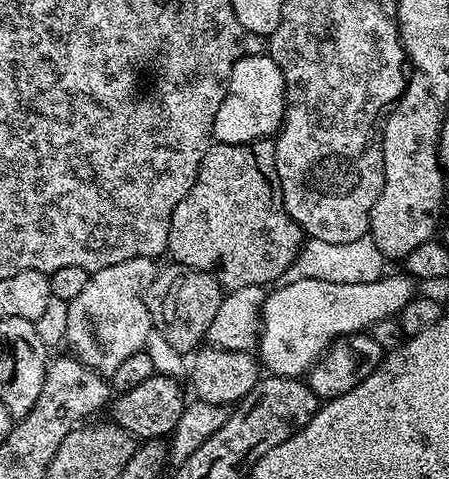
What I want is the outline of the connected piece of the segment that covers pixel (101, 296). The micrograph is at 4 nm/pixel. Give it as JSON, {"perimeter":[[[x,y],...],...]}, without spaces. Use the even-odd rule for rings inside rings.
{"perimeter":[[[148,256],[146,258],[130,258],[123,262],[114,263],[112,266],[103,267],[102,270],[98,270],[89,275],[85,288],[77,295],[76,298],[70,300],[68,303],[66,332],[64,337],[65,343],[69,344],[71,347],[69,348],[71,353],[76,356],[77,359],[83,361],[84,364],[90,366],[100,375],[110,376],[114,370],[118,370],[118,366],[120,366],[126,358],[130,358],[131,354],[138,353],[144,349],[148,332],[154,328],[147,308],[146,292],[158,273],[158,266],[155,266],[155,264],[157,263]]]}

